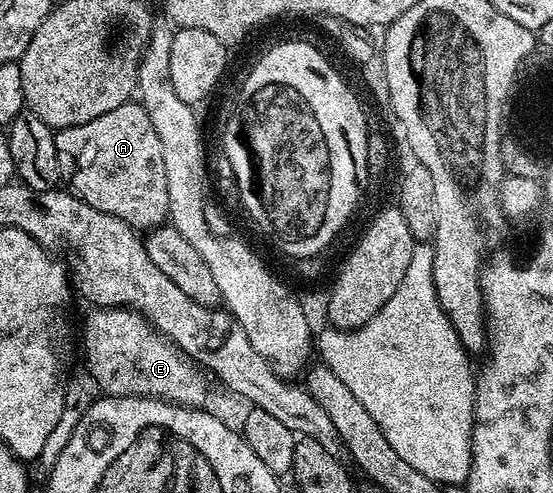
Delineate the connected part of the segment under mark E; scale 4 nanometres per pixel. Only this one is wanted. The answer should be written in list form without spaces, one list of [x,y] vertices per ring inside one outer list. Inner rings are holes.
[[[99,307],[92,312],[82,332],[82,348],[86,351],[85,371],[94,379],[99,393],[107,396],[154,396],[157,400],[182,404],[185,408],[200,408],[207,403],[203,369],[167,337],[159,334],[145,316],[128,307]]]

